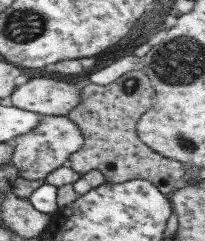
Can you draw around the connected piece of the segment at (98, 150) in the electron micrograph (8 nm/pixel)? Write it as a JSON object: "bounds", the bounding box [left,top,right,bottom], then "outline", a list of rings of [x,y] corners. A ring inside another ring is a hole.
{"bounds":[66,70,183,195],"outline":[[[131,70],[128,74],[129,76],[123,75],[122,80],[113,81],[105,86],[93,83],[81,85],[79,103],[66,117],[79,127],[83,135],[83,144],[79,150],[69,155],[66,165],[80,175],[97,170],[107,183],[141,179],[151,182],[163,195],[173,192],[175,182],[181,181],[183,176],[183,164],[159,156],[157,152],[141,144],[135,125],[141,114],[147,112],[153,104],[153,88],[144,72]]]}

